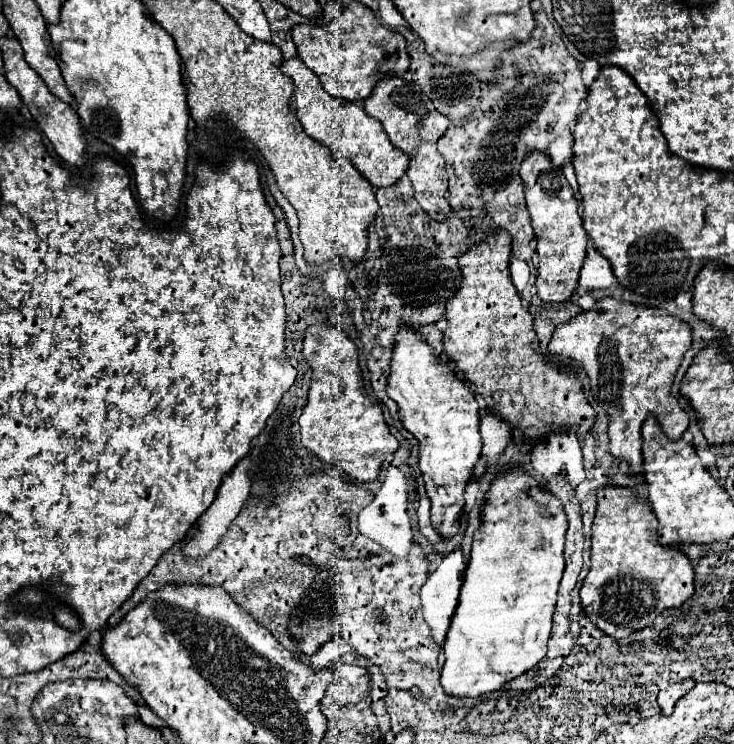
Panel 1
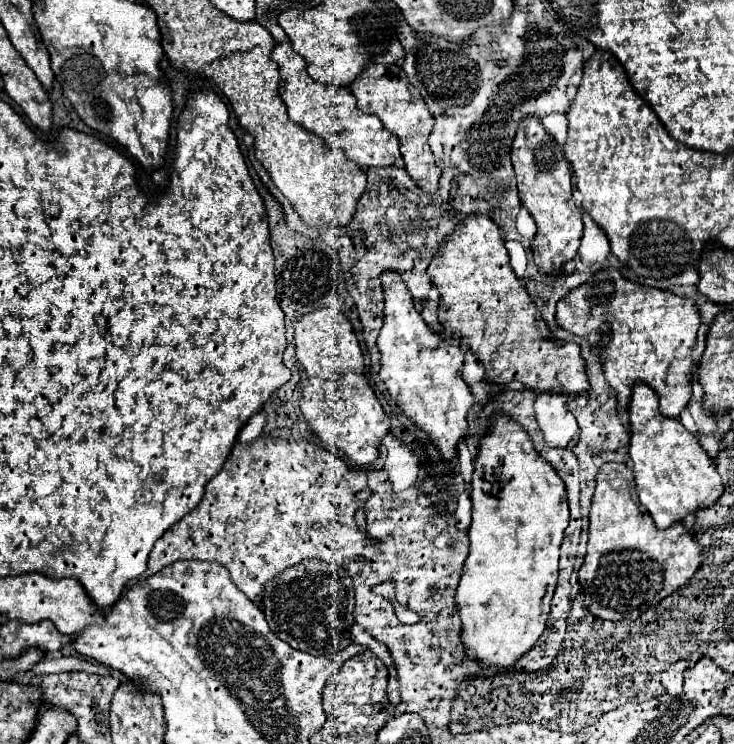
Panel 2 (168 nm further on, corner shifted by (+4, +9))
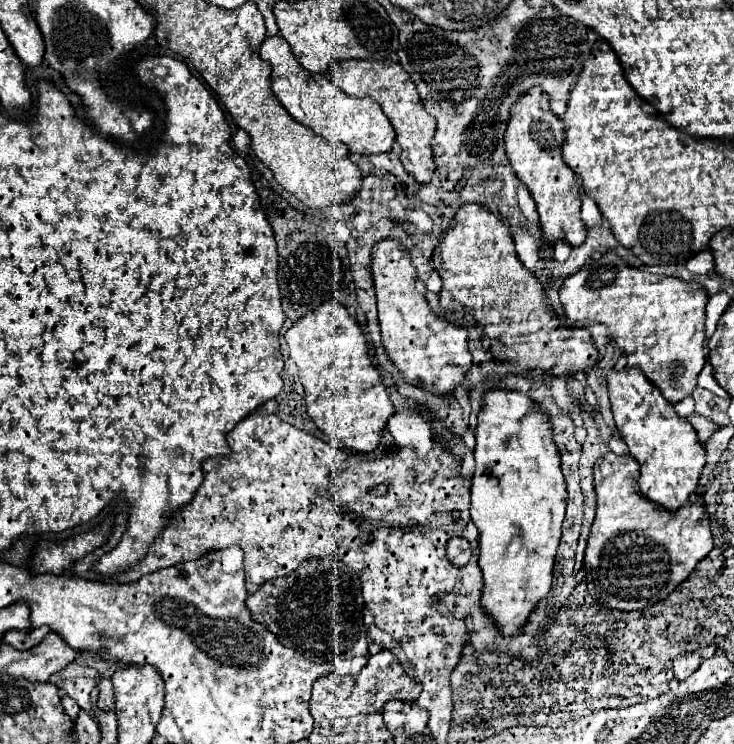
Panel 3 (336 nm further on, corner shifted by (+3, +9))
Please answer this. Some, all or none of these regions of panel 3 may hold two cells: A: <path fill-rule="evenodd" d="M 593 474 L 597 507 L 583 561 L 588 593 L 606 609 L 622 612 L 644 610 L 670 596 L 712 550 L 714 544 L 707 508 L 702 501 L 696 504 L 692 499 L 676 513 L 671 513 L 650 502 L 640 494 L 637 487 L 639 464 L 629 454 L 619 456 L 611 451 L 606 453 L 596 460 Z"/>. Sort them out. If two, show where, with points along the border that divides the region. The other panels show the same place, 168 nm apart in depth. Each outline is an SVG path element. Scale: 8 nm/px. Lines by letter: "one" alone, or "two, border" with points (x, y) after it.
A: one

